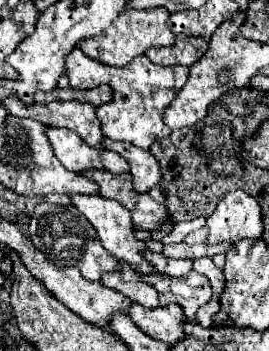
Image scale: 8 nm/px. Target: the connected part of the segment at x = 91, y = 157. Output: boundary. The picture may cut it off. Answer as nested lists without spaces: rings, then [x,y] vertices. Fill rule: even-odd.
[[[47,127],[45,135],[53,147],[55,157],[73,173],[87,169],[107,169],[111,173],[127,173],[129,165],[113,151],[97,151],[87,143],[81,143],[81,137],[73,131]]]

